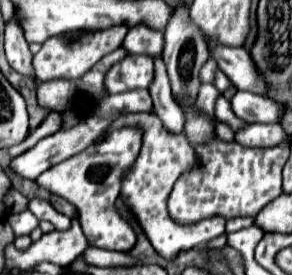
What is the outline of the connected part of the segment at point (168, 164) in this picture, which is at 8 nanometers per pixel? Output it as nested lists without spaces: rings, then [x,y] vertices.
[[[140,113],[140,115],[126,115],[124,119],[116,119],[112,129],[120,129],[124,125],[140,125],[144,129],[144,145],[142,151],[128,175],[122,181],[120,198],[130,207],[130,211],[138,217],[140,225],[144,227],[150,243],[155,251],[165,259],[174,259],[181,250],[189,250],[198,246],[204,246],[210,239],[224,233],[224,219],[204,219],[192,227],[180,227],[178,223],[172,223],[168,219],[166,201],[172,191],[172,183],[180,177],[180,171],[184,167],[192,167],[196,163],[196,155],[192,151],[192,145],[184,135],[164,135],[164,127],[160,127],[160,119],[154,113]]]

